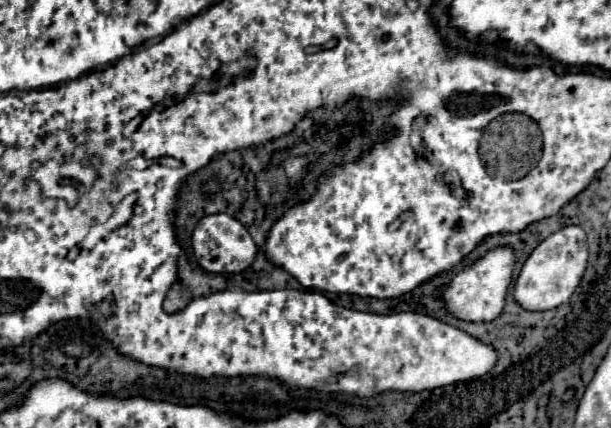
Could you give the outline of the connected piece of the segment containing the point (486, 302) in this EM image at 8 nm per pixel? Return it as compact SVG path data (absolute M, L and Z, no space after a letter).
M499 247L489 251L485 257L477 259L473 267L465 267L461 273L457 273L451 285L439 297L443 297L447 309L463 321L493 321L495 317L499 317L503 309L511 273L513 273L513 251L509 247Z

